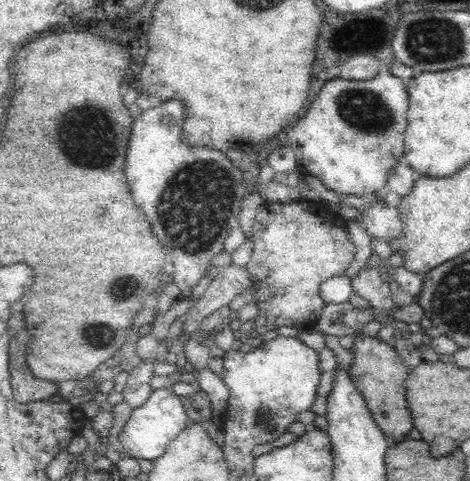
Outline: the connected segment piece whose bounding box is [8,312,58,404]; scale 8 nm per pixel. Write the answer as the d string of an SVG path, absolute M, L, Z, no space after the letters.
M12 312L8 320L8 332L10 332L10 374L16 402L33 403L58 394L56 381L37 378L26 364L28 332L22 312Z

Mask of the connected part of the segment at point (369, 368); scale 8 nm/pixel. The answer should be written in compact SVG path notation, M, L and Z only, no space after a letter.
M353 335L353 337L354 364L348 370L350 379L360 391L360 395L364 397L372 418L381 428L384 436L388 440L400 442L414 428L406 402L404 385L410 367L403 362L390 343L380 340L377 335L375 337Z

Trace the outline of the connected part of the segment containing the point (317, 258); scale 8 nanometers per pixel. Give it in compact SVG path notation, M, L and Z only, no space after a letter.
M263 200L262 204L259 206L257 213L255 214L255 221L253 223L253 233L254 236L252 236L250 239L253 243L253 250L251 253L251 258L250 258L250 262L248 262L247 265L247 272L250 274L252 283L251 286L254 283L259 283L262 284L261 288L259 288L258 292L256 292L256 295L254 296L254 299L256 300L256 306L258 307L258 317L256 318L256 321L253 324L253 331L256 331L256 333L263 335L265 333L267 333L268 331L272 331L275 329L278 329L279 327L283 327L283 326L287 326L287 327L296 327L297 325L303 325L303 326L311 326L314 322L316 322L316 320L318 320L318 316L320 316L320 310L322 310L322 308L324 308L324 306L326 306L326 302L323 301L323 298L320 297L319 294L319 288L320 288L320 284L322 282L324 282L324 280L329 280L330 278L334 278L334 276L343 276L346 275L346 270L349 268L350 264L354 261L355 258L355 254L357 252L357 250L355 249L355 245L354 242L352 241L352 239L350 239L348 237L348 232L346 232L346 230L344 230L344 228L342 228L342 226L338 226L338 224L334 224L334 222L332 222L332 220L328 220L328 218L326 218L326 216L324 216L324 214L322 214L322 212L320 212L320 214L318 214L318 212L314 212L314 210L312 210L312 206L308 206L308 204L306 204L306 202L298 202L298 201L292 201L292 202L283 202L283 203L279 203L279 202L268 202L267 200Z

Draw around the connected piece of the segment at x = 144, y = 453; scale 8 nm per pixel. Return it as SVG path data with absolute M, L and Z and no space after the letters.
M171 389L154 390L146 403L134 408L124 427L119 432L119 441L126 456L135 459L156 460L164 454L168 444L190 423L189 406Z

